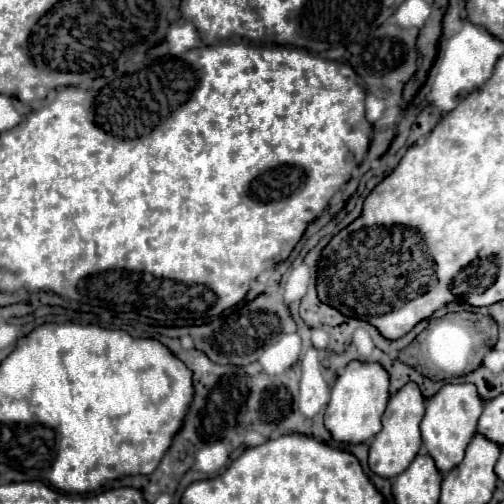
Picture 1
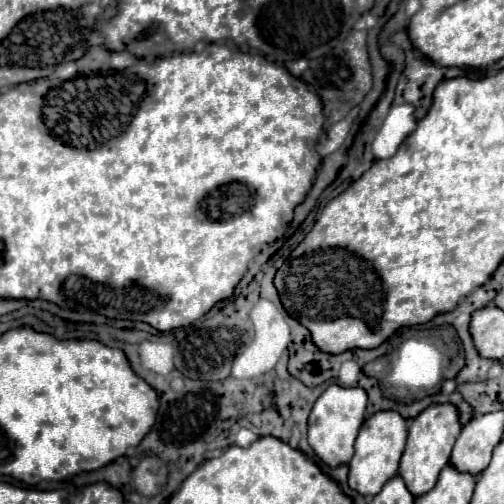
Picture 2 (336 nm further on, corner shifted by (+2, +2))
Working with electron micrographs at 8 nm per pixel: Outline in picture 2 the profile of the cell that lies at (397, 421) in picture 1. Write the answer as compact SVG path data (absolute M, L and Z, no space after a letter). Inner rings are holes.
M386 410L386 412L376 412L374 416L370 416L362 428L360 434L354 442L354 458L350 460L348 468L348 486L356 492L360 492L362 496L376 496L382 486L396 476L398 472L398 462L400 456L404 452L404 444L406 444L406 422L404 418L394 412L394 410Z

